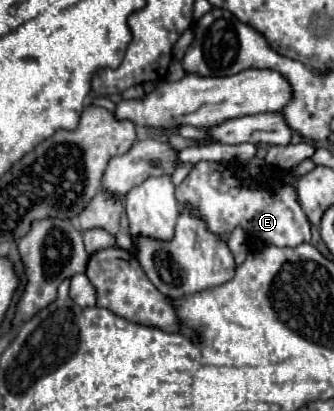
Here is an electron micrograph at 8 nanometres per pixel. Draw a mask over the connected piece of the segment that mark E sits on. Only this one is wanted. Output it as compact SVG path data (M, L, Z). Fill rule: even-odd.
M199 161L193 171L185 177L181 185L175 189L175 197L179 205L191 205L197 215L201 215L213 233L229 237L233 227L241 225L247 235L249 243L255 247L263 245L277 245L277 247L297 247L301 243L311 241L311 225L299 203L295 201L295 191L291 187L281 187L273 191L253 181L241 181L235 177L233 167L225 163L213 161Z

